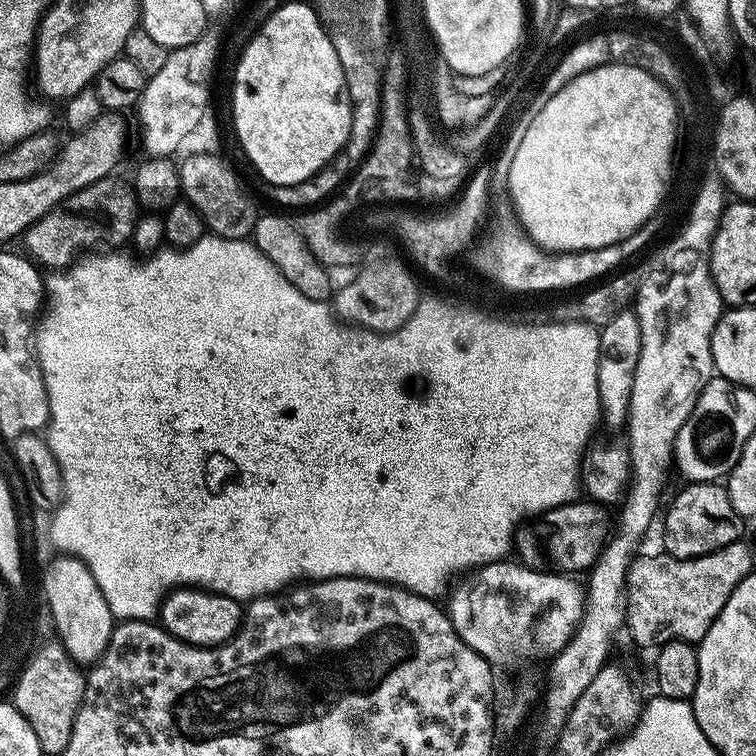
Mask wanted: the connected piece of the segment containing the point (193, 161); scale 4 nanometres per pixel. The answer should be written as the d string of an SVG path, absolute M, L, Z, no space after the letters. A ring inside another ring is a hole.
M185 155L179 161L180 192L183 199L194 205L198 214L203 218L209 233L221 236L227 240L242 240L251 237L258 209L254 201L248 197L242 181L236 177L236 172L220 156Z

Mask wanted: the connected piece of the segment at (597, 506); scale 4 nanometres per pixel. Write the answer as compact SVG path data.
M577 498L540 513L531 522L525 523L514 537L514 552L520 555L517 556L519 563L525 566L541 564L560 574L587 573L609 539L608 512L609 509L599 502Z

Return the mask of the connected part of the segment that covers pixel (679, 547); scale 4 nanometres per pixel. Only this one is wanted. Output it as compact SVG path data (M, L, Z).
M698 480L683 486L685 488L673 498L668 513L667 508L663 513L663 551L667 555L679 560L693 560L714 550L722 550L741 539L740 531L743 530L745 521L738 510L734 510L734 502L730 502L730 494L723 483Z

